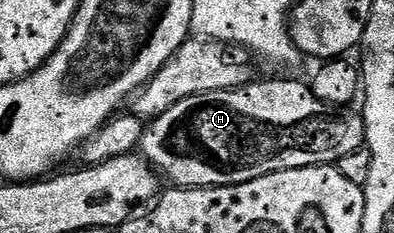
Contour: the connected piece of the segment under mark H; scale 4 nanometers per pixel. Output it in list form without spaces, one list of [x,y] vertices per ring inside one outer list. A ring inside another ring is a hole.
[[[254,79],[247,85],[191,95],[175,103],[144,126],[139,149],[154,170],[161,175],[166,173],[174,186],[208,187],[241,185],[253,177],[274,173],[276,169],[299,169],[306,158],[311,159],[314,165],[324,165],[333,159],[329,157],[346,157],[365,144],[365,118],[358,110],[356,113],[353,107],[338,107],[319,100],[306,82],[304,85],[301,81]],[[181,161],[185,165],[197,162],[193,170],[181,169]]]

